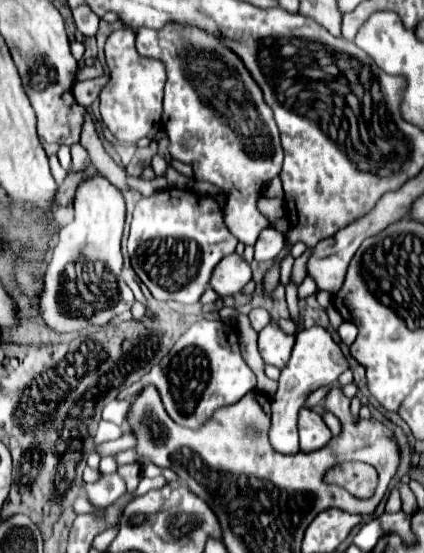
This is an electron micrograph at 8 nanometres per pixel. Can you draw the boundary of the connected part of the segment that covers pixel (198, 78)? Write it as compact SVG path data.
M167 25L163 29L139 29L137 51L145 57L161 59L167 67L161 123L169 133L171 157L181 163L189 163L195 169L195 179L209 181L227 191L227 209L223 211L225 225L241 243L253 245L259 237L259 231L269 227L269 221L257 209L261 187L279 175L283 163L279 129L273 121L271 109L263 101L259 85L251 79L249 71L243 67L243 61L233 51L229 51L219 39L195 27Z

